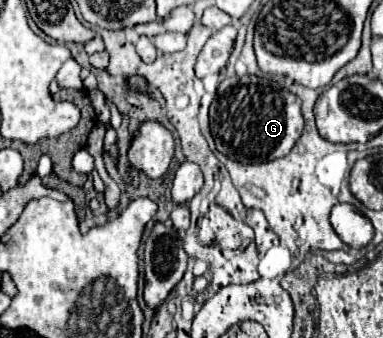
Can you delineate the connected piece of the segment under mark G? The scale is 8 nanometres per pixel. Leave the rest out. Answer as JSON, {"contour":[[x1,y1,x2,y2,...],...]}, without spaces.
{"contour":[[257,76,225,78,217,88,209,118,217,152,241,164,261,164,287,156,303,132,301,100,277,82]]}

